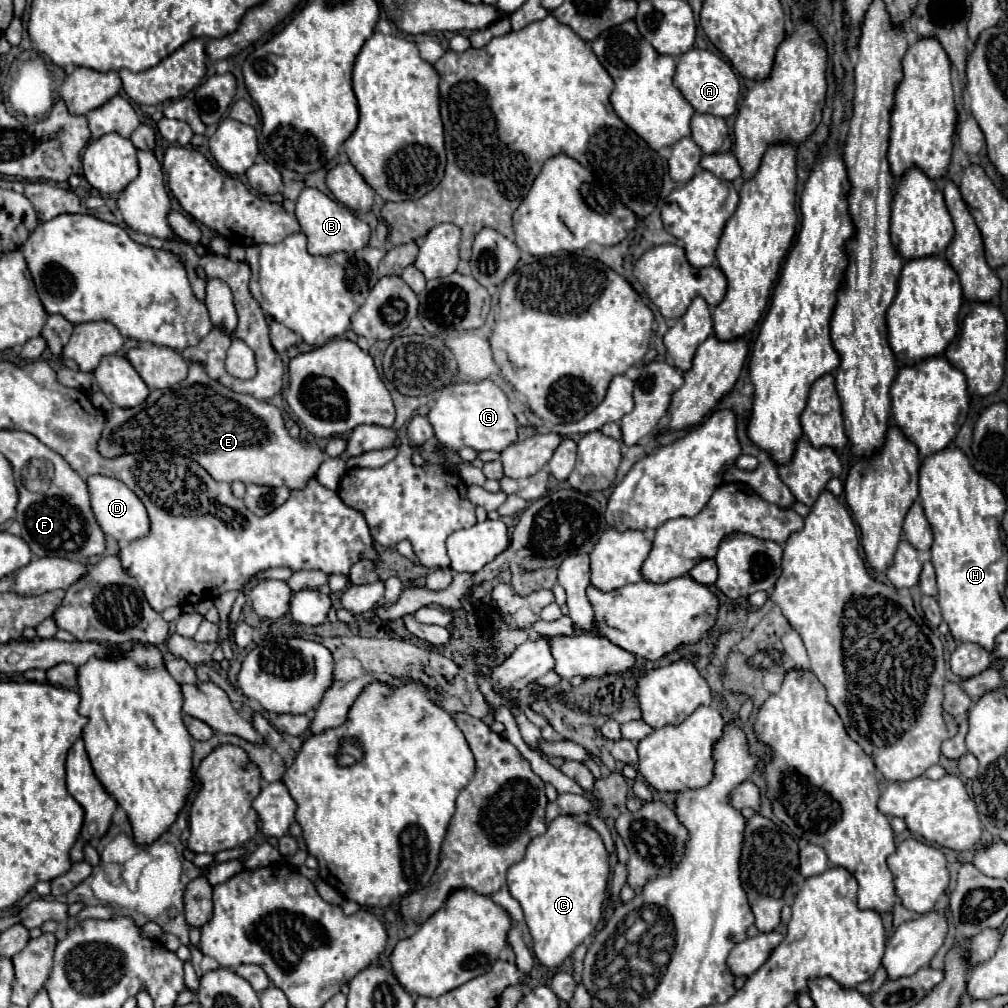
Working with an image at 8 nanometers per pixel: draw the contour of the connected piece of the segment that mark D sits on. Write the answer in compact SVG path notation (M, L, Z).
M92 475L86 479L86 483L88 483L88 491L92 493L92 511L96 515L98 525L102 527L106 535L114 537L120 543L130 543L150 533L150 519L148 519L146 507L136 497L136 493L130 491L122 481L112 479L112 477Z

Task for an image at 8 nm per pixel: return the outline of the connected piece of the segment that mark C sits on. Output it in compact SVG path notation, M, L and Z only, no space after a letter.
M570 815L556 817L542 837L534 837L528 843L524 859L508 869L510 895L520 903L524 911L524 919L532 935L532 951L544 967L560 967L574 953L574 949L594 933L598 921L602 919L608 873L608 851L604 849L600 835L592 827L576 821Z

